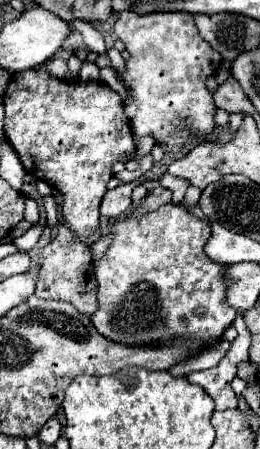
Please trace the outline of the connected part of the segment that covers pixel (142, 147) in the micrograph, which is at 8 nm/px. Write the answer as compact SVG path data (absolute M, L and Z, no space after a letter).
M147 136L147 138L137 140L137 142L135 142L135 148L137 148L137 152L135 152L135 160L139 162L143 156L151 154L151 148L153 148L153 146L155 146L155 144L149 140L149 136Z

